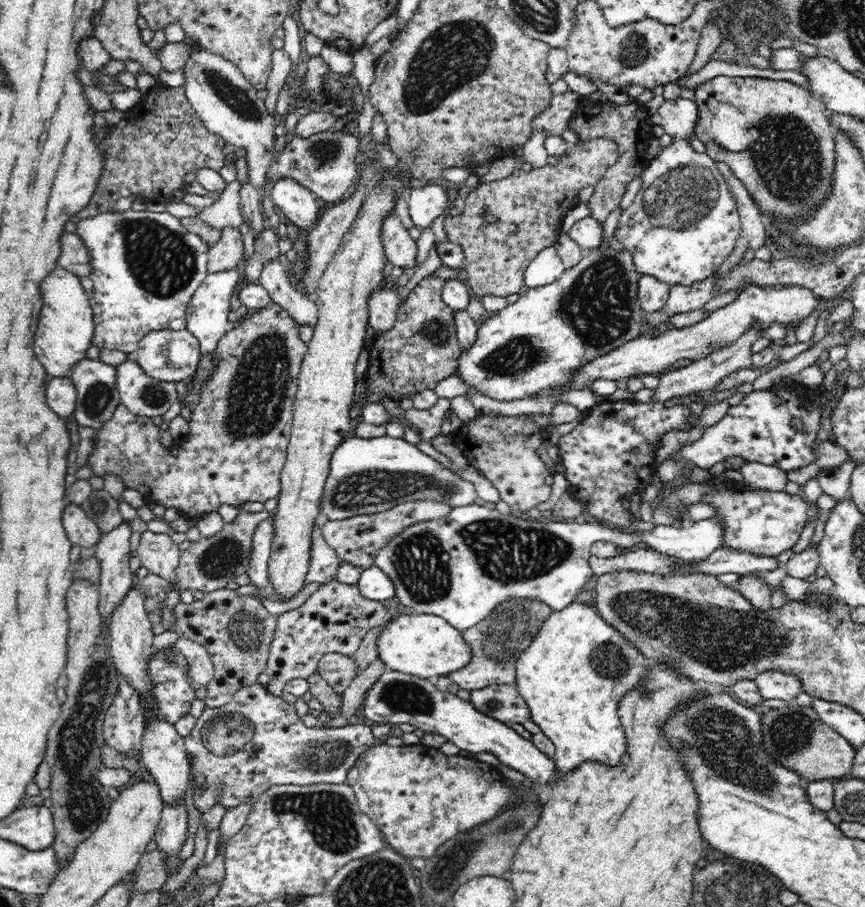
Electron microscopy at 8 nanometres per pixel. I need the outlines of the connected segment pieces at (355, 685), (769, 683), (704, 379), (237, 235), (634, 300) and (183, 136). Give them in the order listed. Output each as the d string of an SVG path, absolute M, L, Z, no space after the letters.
M380 658L366 670L354 677L351 685L342 694L342 706L340 714L332 716L326 724L320 723L322 728L342 727L350 725L350 718L356 714L358 708L366 698L367 690L378 680L378 677L386 670L386 666Z
M766 670L755 676L754 681L763 700L786 700L792 703L803 692L799 678L778 670Z
M752 322L750 328L732 344L726 346L722 350L708 354L706 358L700 358L696 362L688 363L675 367L668 372L660 375L660 384L655 388L654 397L651 402L666 402L666 400L685 400L694 392L708 393L714 388L724 377L732 374L740 368L751 368L752 353L750 347L755 340L758 340L762 333L762 328L757 322Z
M238 228L221 229L222 239L210 247L207 260L207 272L224 272L241 264L244 255L243 237Z
M585 250L576 266L546 286L528 287L524 295L479 321L474 344L459 354L455 376L494 400L522 400L542 390L568 385L578 370L645 330L638 300L640 274L626 250Z
M156 84L144 94L140 103L124 113L124 118L112 126L110 136L98 141L98 149L103 152L104 157L104 172L98 179L91 201L75 214L78 220L110 211L115 202L124 197L143 199L152 203L163 202L167 205L176 189L187 188L185 178L188 173L197 172L202 168L218 171L226 164L223 152L227 150L228 145L220 136L209 132L198 119L198 114L185 95L184 85L170 87Z

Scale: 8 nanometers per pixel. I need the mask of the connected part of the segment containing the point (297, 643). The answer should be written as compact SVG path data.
M337 581L320 584L300 608L284 612L277 618L277 628L265 668L265 673L270 677L266 689L270 694L280 696L285 682L293 678L307 679L317 672L320 658L326 654L352 656L368 632L383 626L388 620L390 616L383 602L364 598L360 595L358 584Z

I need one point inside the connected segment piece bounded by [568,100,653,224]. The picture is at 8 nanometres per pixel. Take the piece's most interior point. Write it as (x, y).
(629, 126)

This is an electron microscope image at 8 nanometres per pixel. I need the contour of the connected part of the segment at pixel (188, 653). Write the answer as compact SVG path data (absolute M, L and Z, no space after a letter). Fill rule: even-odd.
M184 637L178 638L175 647L187 659L190 685L194 687L194 690L206 687L215 672L208 652L200 644L185 640Z

